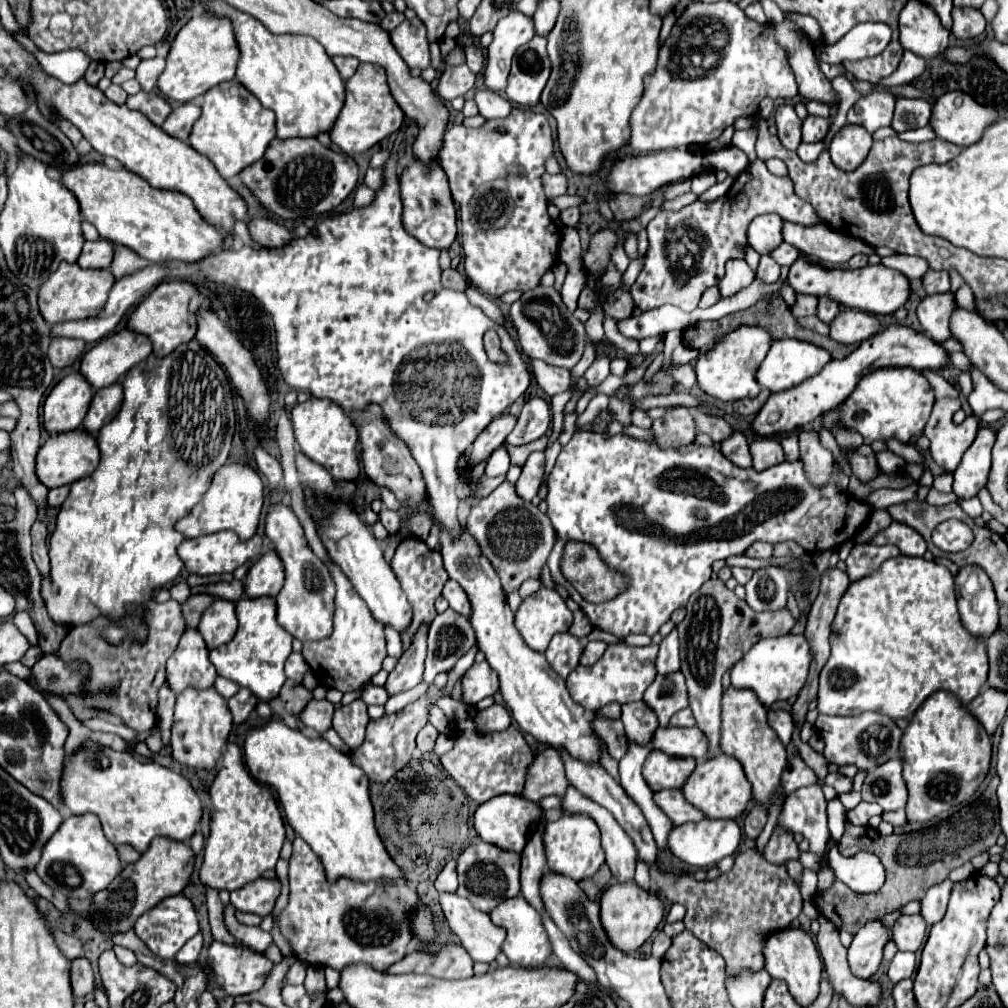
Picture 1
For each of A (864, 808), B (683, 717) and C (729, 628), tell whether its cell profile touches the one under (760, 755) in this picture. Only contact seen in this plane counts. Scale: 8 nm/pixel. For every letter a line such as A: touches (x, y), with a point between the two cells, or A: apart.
A: apart
B: apart
C: touches (721, 719)

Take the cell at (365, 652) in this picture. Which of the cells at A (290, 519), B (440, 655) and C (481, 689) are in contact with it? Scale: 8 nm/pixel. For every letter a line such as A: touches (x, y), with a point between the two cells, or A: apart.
A: touches (333, 608)
B: apart
C: apart

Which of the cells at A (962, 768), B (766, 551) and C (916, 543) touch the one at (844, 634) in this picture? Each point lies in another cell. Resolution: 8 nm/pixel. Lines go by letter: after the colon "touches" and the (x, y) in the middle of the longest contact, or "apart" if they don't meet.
A: touches (939, 692)
B: apart
C: touches (912, 555)

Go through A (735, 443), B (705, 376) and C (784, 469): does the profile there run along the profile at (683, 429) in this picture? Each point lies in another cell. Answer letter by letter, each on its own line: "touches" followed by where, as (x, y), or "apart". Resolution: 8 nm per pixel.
A: apart
B: apart
C: touches (671, 447)

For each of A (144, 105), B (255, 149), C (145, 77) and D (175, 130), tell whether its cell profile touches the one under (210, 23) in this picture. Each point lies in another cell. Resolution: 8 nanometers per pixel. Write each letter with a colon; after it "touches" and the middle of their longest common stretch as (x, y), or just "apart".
A: touches (164, 97)
B: touches (216, 85)
C: touches (160, 74)
D: touches (185, 103)

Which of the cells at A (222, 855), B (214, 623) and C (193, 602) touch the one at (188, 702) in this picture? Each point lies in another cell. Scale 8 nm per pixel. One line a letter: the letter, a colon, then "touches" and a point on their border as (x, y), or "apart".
A: touches (221, 757)
B: apart
C: apart

